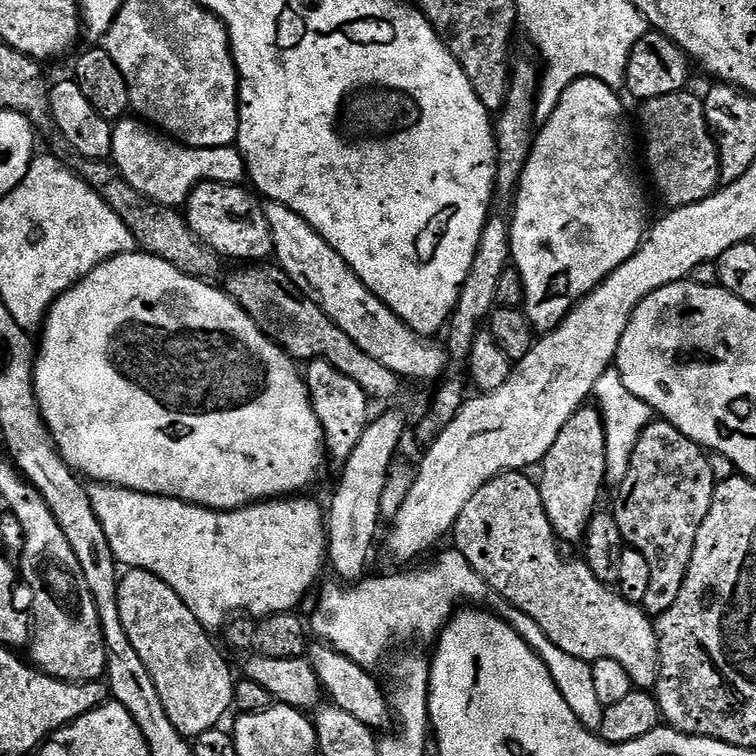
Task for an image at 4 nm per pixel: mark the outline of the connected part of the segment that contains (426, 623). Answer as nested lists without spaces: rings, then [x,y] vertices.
[[[455,546],[449,547],[449,552],[444,552],[433,564],[420,568],[417,572],[396,572],[393,576],[372,576],[345,586],[343,583],[328,584],[318,593],[316,608],[310,615],[310,628],[316,632],[323,643],[329,644],[334,650],[338,650],[346,658],[358,662],[358,666],[369,670],[375,669],[375,664],[384,660],[384,655],[395,644],[403,642],[407,636],[421,636],[429,642],[435,641],[444,631],[445,624],[452,619],[457,611],[460,599],[465,596],[467,603],[472,606],[480,606],[484,599],[490,596],[490,589],[485,580],[480,577],[478,570],[466,562],[466,554],[462,554]]]

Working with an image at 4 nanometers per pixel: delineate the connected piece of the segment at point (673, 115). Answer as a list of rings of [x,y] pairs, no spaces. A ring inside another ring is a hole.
[[[692,90],[662,94],[639,105],[640,124],[644,127],[644,152],[656,183],[656,192],[669,209],[702,202],[721,187],[720,159],[716,137],[706,122],[704,101]]]

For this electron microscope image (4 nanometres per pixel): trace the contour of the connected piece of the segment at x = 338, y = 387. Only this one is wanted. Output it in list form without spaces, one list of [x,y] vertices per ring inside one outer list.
[[[323,359],[307,361],[306,383],[308,397],[311,398],[312,404],[316,408],[320,425],[324,431],[324,447],[327,455],[331,459],[333,456],[337,462],[348,460],[350,454],[354,454],[354,446],[358,446],[362,434],[368,429],[370,397],[364,393],[362,386],[358,386],[358,382],[354,382],[354,378],[346,378],[346,374],[342,374],[342,370],[330,366],[330,362]]]

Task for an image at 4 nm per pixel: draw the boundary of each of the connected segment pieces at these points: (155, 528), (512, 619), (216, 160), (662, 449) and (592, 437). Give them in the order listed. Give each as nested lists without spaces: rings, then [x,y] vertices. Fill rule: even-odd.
[[[93,483],[88,488],[94,512],[106,530],[117,561],[128,568],[144,568],[162,578],[186,602],[186,606],[206,629],[223,629],[230,618],[247,614],[254,618],[293,611],[317,580],[327,557],[326,514],[307,496],[270,498],[234,512],[215,512],[197,504],[148,496],[113,484]]]
[[[497,599],[495,603],[494,611],[496,615],[501,616],[540,655],[542,662],[546,662],[546,666],[550,670],[562,698],[566,698],[566,706],[570,706],[570,710],[574,710],[576,717],[590,731],[599,733],[605,706],[602,702],[598,702],[598,689],[594,686],[591,663],[566,654],[566,650],[558,650],[558,646],[554,646],[554,642],[550,642],[550,638],[546,638],[546,634],[542,634],[542,626],[538,626],[538,622],[534,622],[534,618],[522,614],[522,610],[518,610],[512,604],[507,604],[502,599]]]
[[[140,118],[115,121],[110,160],[122,178],[126,178],[126,182],[138,190],[138,194],[169,206],[183,205],[191,192],[205,180],[240,186],[248,175],[248,167],[244,165],[244,156],[239,147],[191,148],[189,144],[181,144],[161,134],[153,125]]]
[[[663,418],[653,419],[652,423],[644,429],[643,434],[640,435],[638,440],[638,446],[634,446],[634,454],[632,455],[632,461],[628,467],[628,472],[624,476],[624,482],[622,485],[622,491],[625,492],[628,497],[625,500],[620,500],[614,507],[614,515],[618,522],[618,530],[622,530],[622,538],[625,545],[637,548],[642,554],[642,558],[646,558],[646,562],[650,562],[650,586],[646,589],[646,598],[642,605],[645,612],[653,618],[659,618],[666,610],[670,610],[670,606],[674,606],[674,602],[678,602],[678,594],[682,594],[682,584],[688,573],[688,567],[692,561],[692,555],[694,554],[694,544],[698,538],[698,530],[702,526],[702,522],[710,514],[710,502],[714,498],[714,490],[716,489],[718,481],[714,470],[712,469],[712,462],[709,453],[700,445],[695,444],[690,438],[686,438],[686,434],[682,434],[682,430],[678,430],[675,426],[668,423]]]
[[[585,406],[562,426],[562,434],[554,438],[554,446],[550,446],[544,456],[538,483],[544,509],[561,541],[585,539],[588,524],[598,511],[596,503],[600,500],[600,491],[606,488],[607,446],[604,418],[599,407]]]

